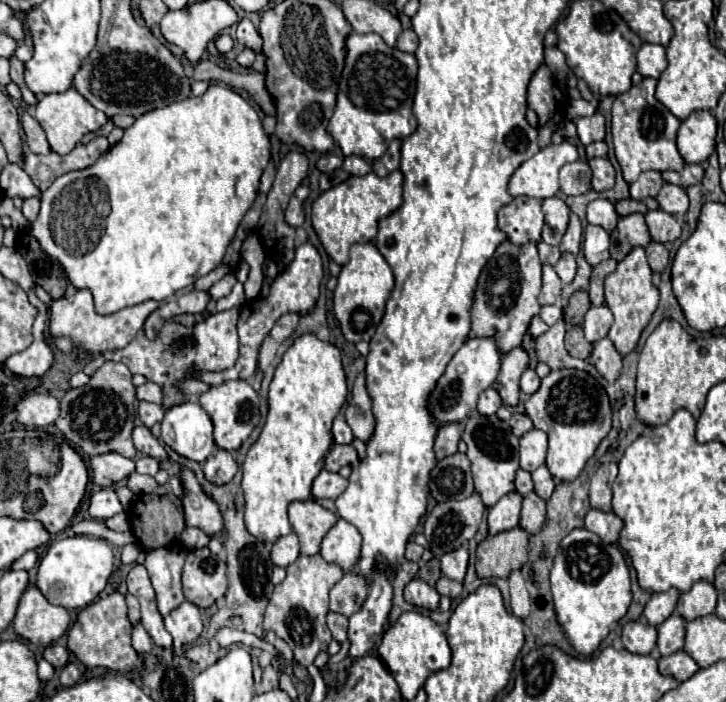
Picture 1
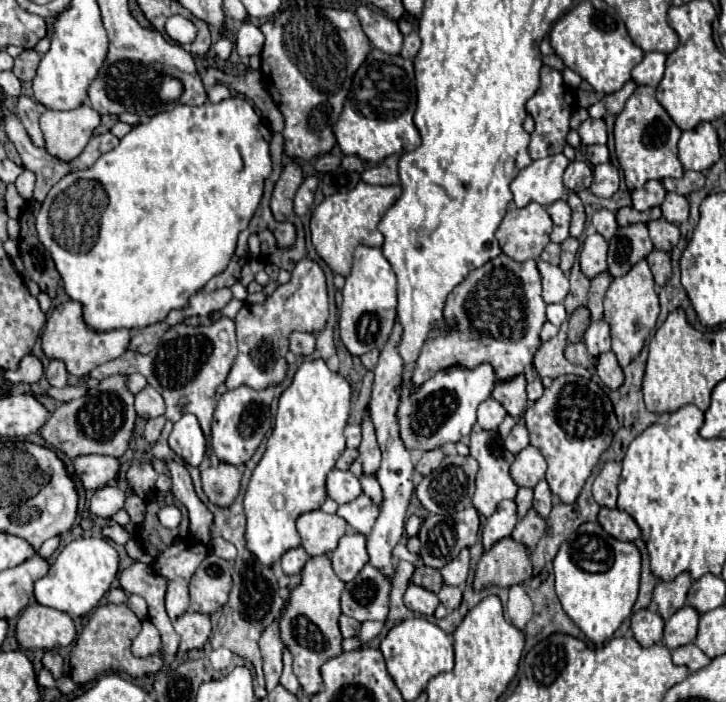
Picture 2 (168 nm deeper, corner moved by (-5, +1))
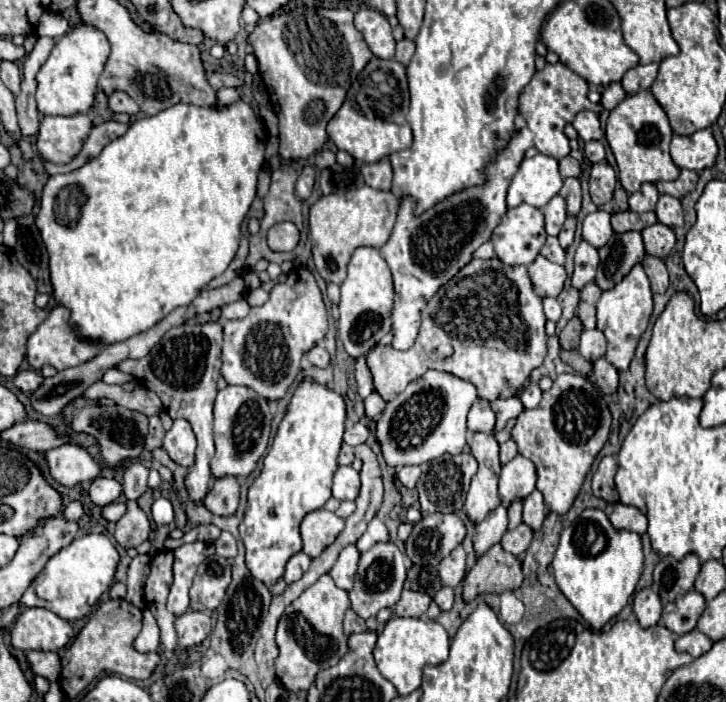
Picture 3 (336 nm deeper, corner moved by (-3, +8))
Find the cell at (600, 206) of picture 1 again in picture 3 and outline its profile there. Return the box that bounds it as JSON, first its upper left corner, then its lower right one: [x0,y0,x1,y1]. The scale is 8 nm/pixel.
[583,210,613,248]

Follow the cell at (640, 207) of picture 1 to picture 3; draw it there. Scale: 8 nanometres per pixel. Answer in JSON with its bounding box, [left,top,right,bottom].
[611,212,643,232]

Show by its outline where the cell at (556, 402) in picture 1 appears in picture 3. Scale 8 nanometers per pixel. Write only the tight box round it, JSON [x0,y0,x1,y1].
[511,374,611,514]

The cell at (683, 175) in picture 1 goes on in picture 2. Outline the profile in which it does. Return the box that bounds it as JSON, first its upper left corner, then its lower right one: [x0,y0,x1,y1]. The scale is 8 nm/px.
[661,171,705,195]

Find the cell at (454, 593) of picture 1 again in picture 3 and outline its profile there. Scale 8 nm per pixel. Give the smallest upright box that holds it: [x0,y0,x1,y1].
[433,586,453,612]

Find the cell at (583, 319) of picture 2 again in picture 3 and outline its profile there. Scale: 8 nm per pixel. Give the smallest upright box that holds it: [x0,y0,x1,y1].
[559,316,583,350]

